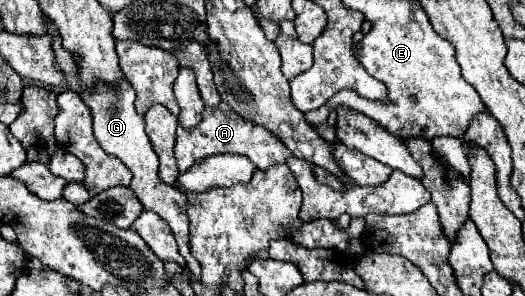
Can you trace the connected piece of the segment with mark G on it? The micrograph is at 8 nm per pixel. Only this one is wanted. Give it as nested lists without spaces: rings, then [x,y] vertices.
[[[45,16],[45,28],[47,34],[53,36],[53,52],[55,52],[55,64],[57,68],[63,72],[63,82],[65,88],[71,88],[75,92],[79,92],[85,100],[85,104],[89,106],[91,114],[93,114],[93,134],[99,142],[99,146],[119,158],[131,172],[133,172],[133,180],[129,184],[129,188],[137,194],[139,202],[143,204],[145,210],[153,210],[155,214],[159,214],[165,224],[171,228],[177,246],[179,246],[179,254],[185,258],[187,268],[191,270],[191,274],[195,278],[201,278],[201,264],[195,260],[195,256],[191,254],[189,248],[189,218],[187,218],[187,196],[181,190],[175,190],[173,186],[161,184],[159,182],[159,156],[151,146],[151,140],[145,132],[145,122],[143,116],[135,110],[135,92],[133,86],[129,84],[129,80],[123,76],[119,82],[93,82],[93,86],[83,86],[81,78],[79,78],[79,66],[77,66],[77,56],[73,56],[73,52],[65,50],[61,44],[61,36],[57,32],[57,26]]]

